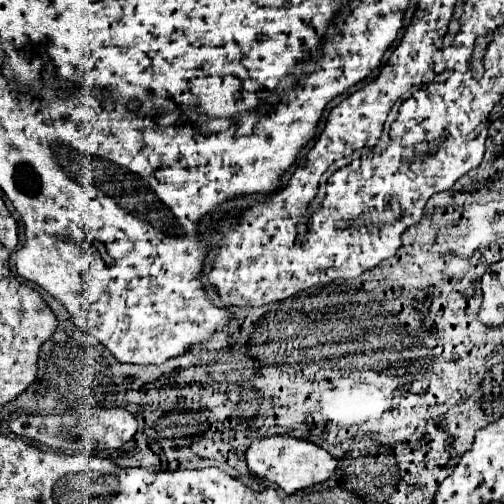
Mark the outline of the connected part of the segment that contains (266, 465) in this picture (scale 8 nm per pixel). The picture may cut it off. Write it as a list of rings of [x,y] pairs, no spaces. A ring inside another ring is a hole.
[[[277,434],[271,438],[263,436],[263,438],[255,440],[245,450],[245,460],[247,460],[249,470],[255,476],[275,482],[287,494],[293,494],[293,492],[313,486],[317,482],[325,482],[327,478],[333,476],[333,472],[337,468],[337,460],[325,448],[321,448],[309,440],[295,438],[291,434]]]

